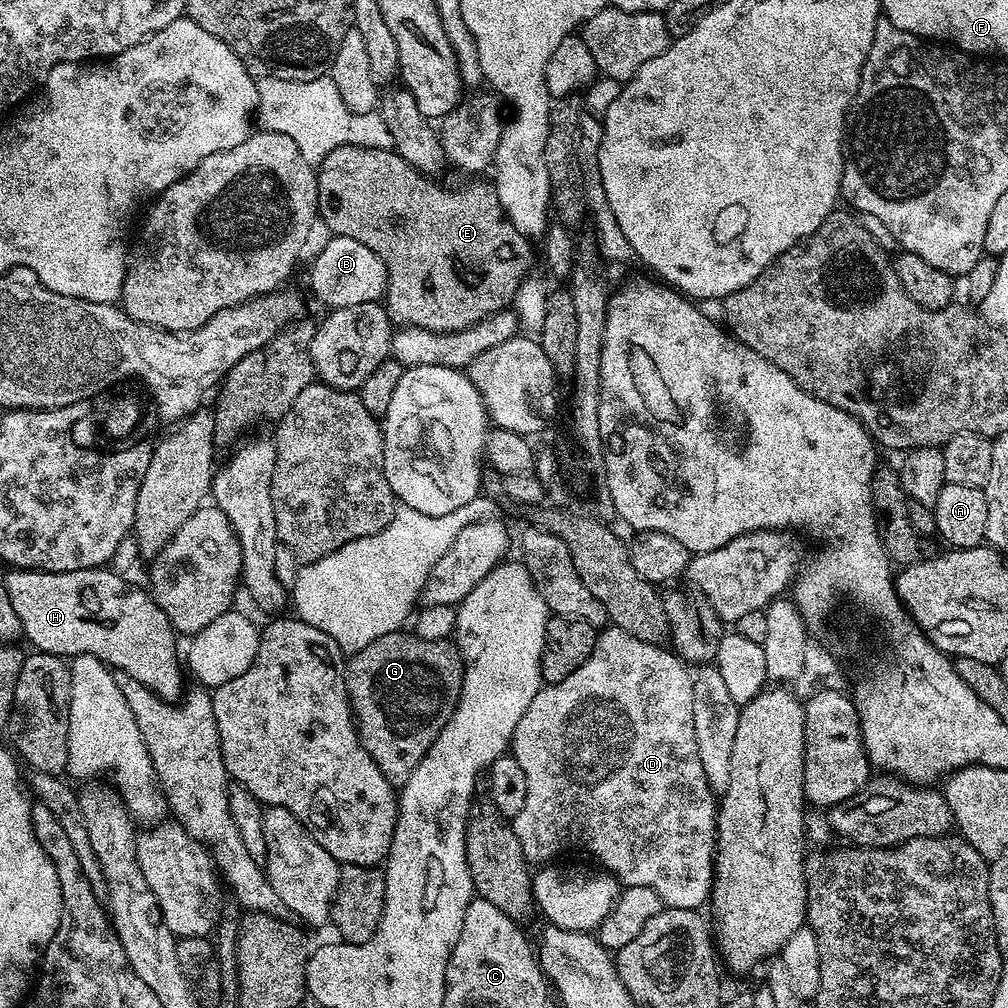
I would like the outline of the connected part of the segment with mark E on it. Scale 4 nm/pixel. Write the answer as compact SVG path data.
M342 146L338 150L332 150L324 161L318 165L316 172L316 211L319 219L329 228L332 236L345 236L362 242L362 246L370 246L374 254L386 265L388 275L388 290L386 293L386 307L388 316L393 325L406 328L421 328L431 332L461 332L470 326L474 326L480 320L486 320L495 312L503 312L516 299L516 292L520 289L520 283L529 275L532 268L533 241L527 236L518 234L514 226L509 222L504 213L502 202L498 200L498 194L491 183L483 184L480 178L472 178L469 184L461 188L447 188L436 180L431 180L431 175L419 172L414 166L410 166L392 148L363 148L362 146Z

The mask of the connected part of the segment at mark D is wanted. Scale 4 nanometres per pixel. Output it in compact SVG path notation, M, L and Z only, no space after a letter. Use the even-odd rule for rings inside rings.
M608 626L597 635L596 645L588 661L578 666L578 670L574 670L570 678L562 678L562 682L541 687L540 692L534 694L534 702L530 702L526 714L522 714L522 722L518 722L518 730L514 730L510 745L510 755L518 758L518 766L522 766L522 771L526 774L526 802L522 810L518 810L518 814L510 820L514 834L518 834L518 842L522 842L525 860L540 866L545 862L555 861L552 859L567 848L580 847L597 860L595 863L603 871L616 877L621 885L629 888L646 886L654 890L660 895L661 905L697 910L703 909L703 904L705 907L710 898L714 877L718 804L712 789L708 787L696 749L691 701L692 679L684 661L675 652L664 646L648 644L615 626Z

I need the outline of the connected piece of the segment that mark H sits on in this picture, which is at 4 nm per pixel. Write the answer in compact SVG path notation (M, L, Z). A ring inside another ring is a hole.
M108 566L65 572L12 568L2 576L6 594L14 606L14 614L18 614L23 639L28 639L37 653L45 652L63 658L90 654L104 661L109 669L124 672L130 678L142 682L142 686L149 688L158 698L169 702L179 701L186 691L186 683L181 657L180 660L176 657L178 633L158 602L154 602L151 591L147 587L139 588L130 581L128 576L119 576Z

